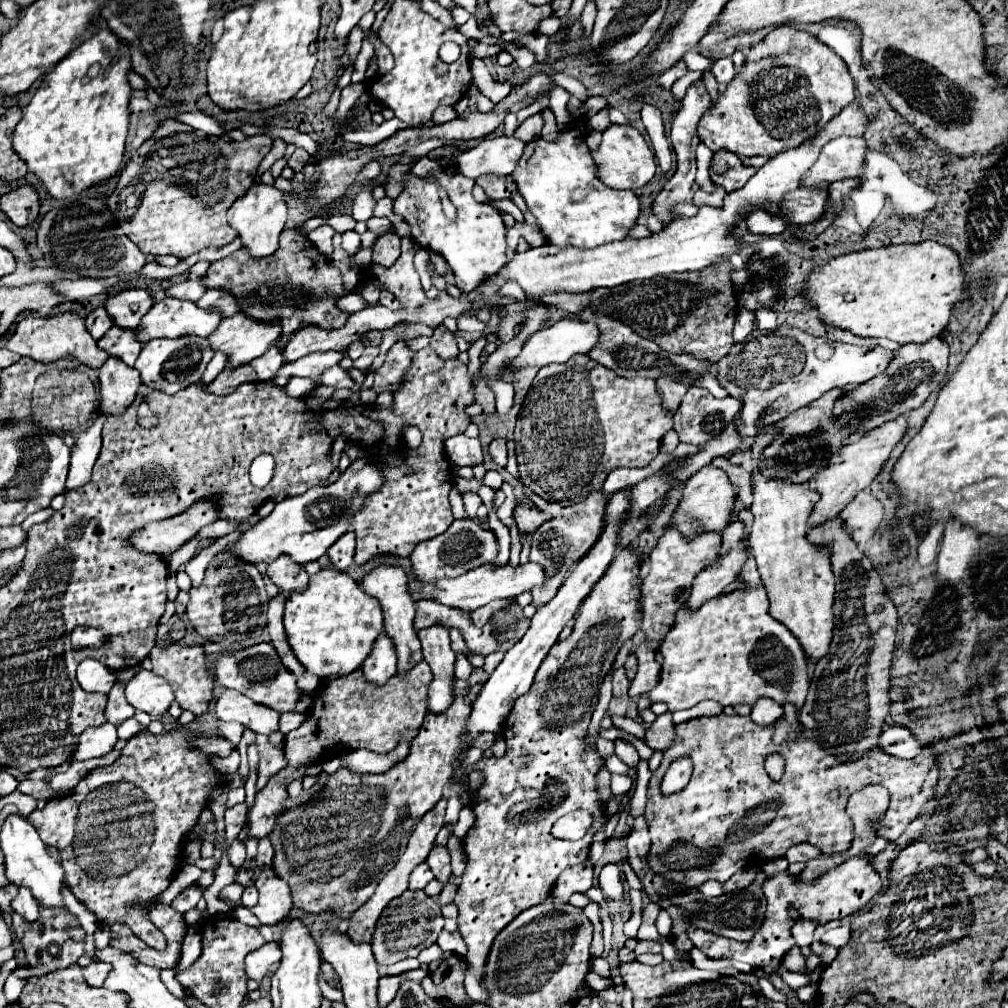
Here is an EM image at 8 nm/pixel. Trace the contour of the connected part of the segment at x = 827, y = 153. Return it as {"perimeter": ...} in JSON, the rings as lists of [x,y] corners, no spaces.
{"perimeter":[[[847,138],[831,140],[819,160],[813,164],[807,178],[803,178],[803,186],[813,188],[817,184],[833,184],[837,180],[849,180],[863,174],[867,154],[865,138]]]}

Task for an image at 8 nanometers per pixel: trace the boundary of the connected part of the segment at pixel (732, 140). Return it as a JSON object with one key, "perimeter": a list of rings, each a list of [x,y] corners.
{"perimeter":[[[781,26],[769,32],[761,44],[751,48],[741,74],[733,78],[727,90],[719,96],[719,102],[703,114],[697,132],[701,142],[713,152],[725,148],[739,156],[777,156],[779,152],[795,148],[803,140],[815,136],[815,132],[823,130],[825,124],[853,100],[855,82],[847,70],[847,64],[809,32]]]}

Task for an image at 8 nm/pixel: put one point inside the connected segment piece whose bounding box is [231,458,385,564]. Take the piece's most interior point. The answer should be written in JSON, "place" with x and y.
{"place":[304,527]}

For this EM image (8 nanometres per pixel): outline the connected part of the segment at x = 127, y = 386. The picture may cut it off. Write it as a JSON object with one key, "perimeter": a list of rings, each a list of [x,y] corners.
{"perimeter":[[[109,356],[99,368],[101,382],[101,412],[123,412],[133,402],[141,376],[135,368],[127,366],[121,358]]]}

